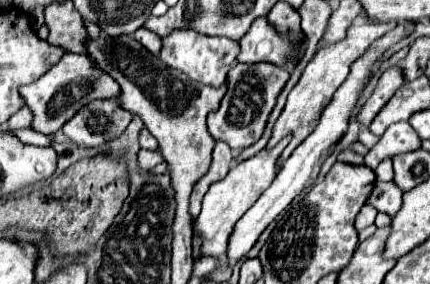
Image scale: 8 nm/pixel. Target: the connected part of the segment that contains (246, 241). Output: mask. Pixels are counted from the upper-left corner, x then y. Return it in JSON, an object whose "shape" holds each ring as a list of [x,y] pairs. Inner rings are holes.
{"shape":[[[402,23],[402,25],[398,25],[396,29],[392,29],[392,31],[386,33],[384,37],[380,37],[380,39],[352,65],[352,71],[350,71],[346,83],[334,93],[334,99],[332,99],[332,103],[324,109],[324,113],[322,113],[322,117],[320,117],[320,123],[318,123],[318,127],[314,129],[314,133],[308,135],[308,137],[294,149],[294,153],[286,159],[282,171],[278,173],[278,177],[274,179],[274,183],[272,183],[272,185],[260,195],[260,199],[246,211],[246,215],[240,219],[240,223],[236,223],[236,227],[234,227],[234,231],[232,231],[232,235],[230,235],[228,251],[226,251],[226,255],[220,259],[222,263],[226,261],[228,265],[236,265],[236,263],[252,249],[252,245],[256,243],[256,239],[260,237],[260,233],[276,219],[276,215],[280,215],[302,191],[306,191],[310,185],[314,185],[322,161],[332,153],[334,143],[338,143],[338,139],[340,139],[340,137],[346,133],[346,129],[348,129],[350,111],[352,111],[352,107],[356,105],[356,101],[358,101],[358,97],[360,97],[360,93],[362,93],[362,89],[364,89],[364,79],[368,77],[368,71],[370,71],[372,63],[374,63],[390,45],[398,43],[398,41],[404,39],[408,33],[412,33],[412,29],[414,29],[414,23]]]}

